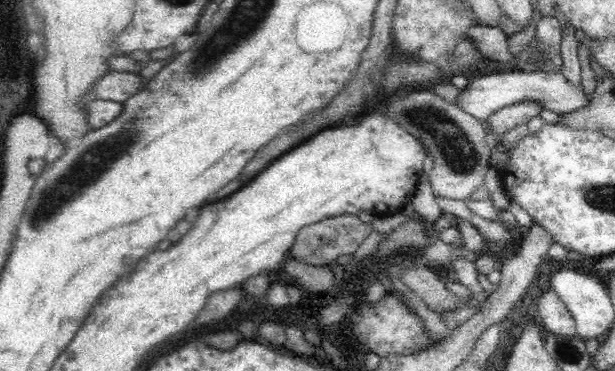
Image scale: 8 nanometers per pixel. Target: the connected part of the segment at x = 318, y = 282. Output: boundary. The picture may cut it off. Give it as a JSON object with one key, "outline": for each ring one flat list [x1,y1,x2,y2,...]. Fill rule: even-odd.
{"outline":[[288,256,284,260,284,270,292,278,298,280,298,285,302,285,305,289,312,291,317,288,325,291,329,290,335,279,335,273,330,266,310,266,305,262,300,262]]}

